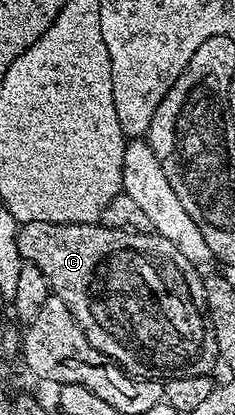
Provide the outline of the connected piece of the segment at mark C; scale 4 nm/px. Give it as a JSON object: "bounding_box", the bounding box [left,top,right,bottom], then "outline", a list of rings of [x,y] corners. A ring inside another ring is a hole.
{"bounding_box":[16,221,218,380],"outline":[[[30,221],[29,223],[19,224],[16,241],[21,260],[33,263],[42,273],[42,277],[46,277],[49,292],[60,298],[65,303],[66,309],[70,309],[70,313],[77,325],[82,329],[86,341],[90,341],[90,345],[94,349],[98,349],[98,353],[110,357],[112,362],[117,363],[123,369],[125,375],[133,379],[155,379],[159,377],[161,380],[165,380],[174,377],[212,375],[215,372],[215,367],[218,367],[218,356],[214,329],[211,328],[207,303],[204,297],[204,280],[201,273],[196,272],[199,270],[193,263],[186,261],[186,257],[182,257],[182,253],[178,253],[178,249],[174,249],[174,245],[170,245],[170,241],[166,241],[166,237],[155,233],[139,235],[138,233],[106,229],[100,226],[99,222],[51,223],[50,221]]]}

